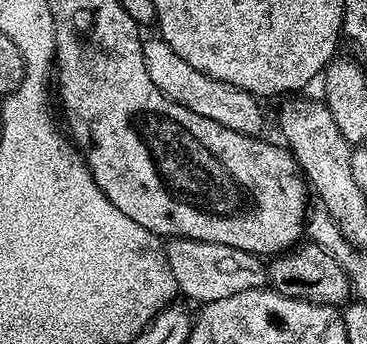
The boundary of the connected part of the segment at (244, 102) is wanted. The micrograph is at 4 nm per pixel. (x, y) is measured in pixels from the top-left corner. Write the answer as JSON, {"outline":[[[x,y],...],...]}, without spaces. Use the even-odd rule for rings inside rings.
{"outline":[[[160,37],[144,40],[143,57],[147,65],[147,73],[151,73],[151,81],[171,101],[183,105],[183,109],[191,109],[191,113],[199,113],[199,117],[208,117],[210,121],[219,121],[219,125],[227,125],[227,129],[235,129],[235,133],[244,135],[262,134],[265,127],[265,115],[261,112],[258,96],[247,93],[235,85],[227,85],[215,77],[207,77],[207,73],[199,73],[199,69],[187,65],[171,45],[167,45]]]}

